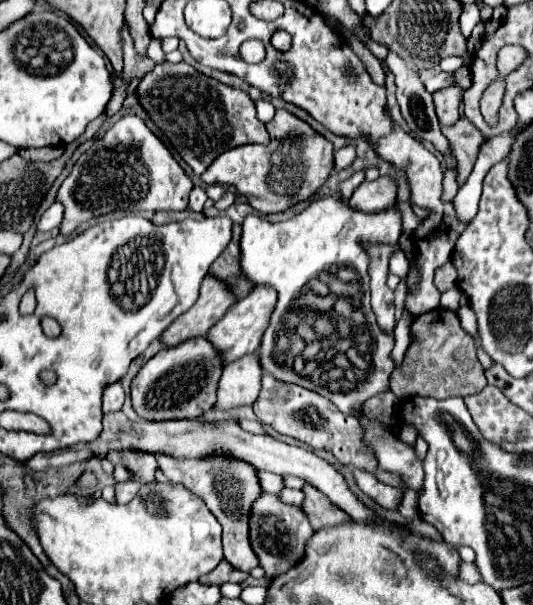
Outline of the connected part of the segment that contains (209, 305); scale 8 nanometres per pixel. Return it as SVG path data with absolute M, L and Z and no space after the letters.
M208 274L200 288L200 298L196 304L180 314L160 336L160 340L166 346L176 346L178 342L184 342L188 338L204 336L226 312L232 304L236 304L238 298L232 298L232 290L224 286L224 282L216 280L212 274Z

